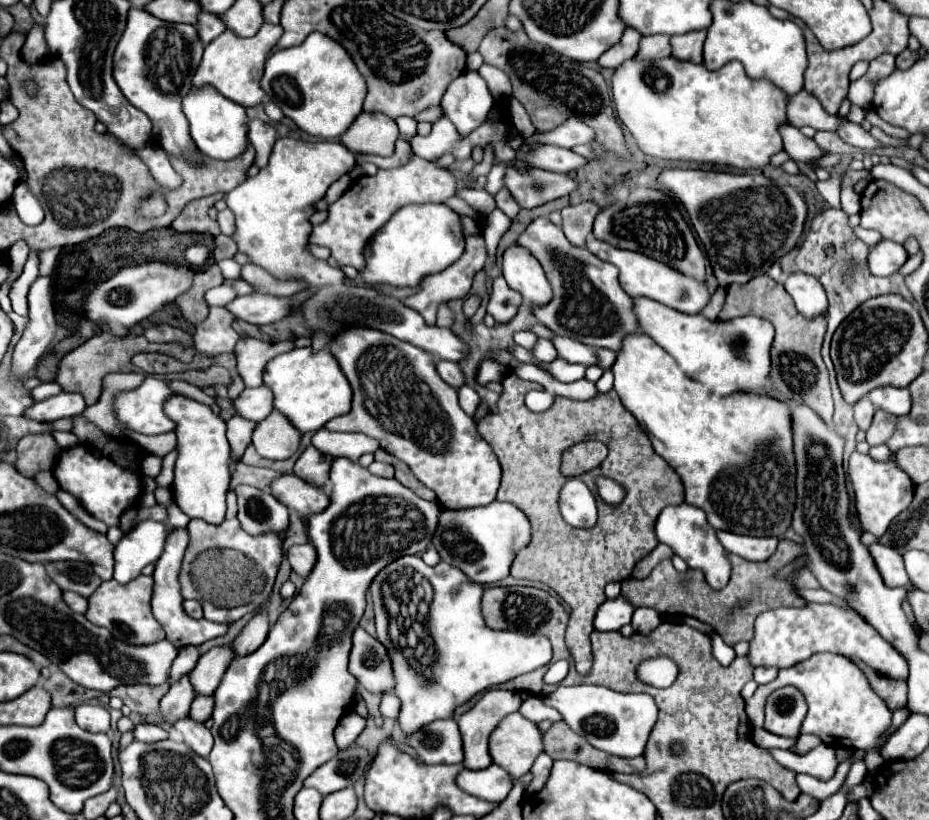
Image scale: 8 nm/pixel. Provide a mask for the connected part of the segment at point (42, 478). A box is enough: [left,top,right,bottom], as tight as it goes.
[35,471,59,493]

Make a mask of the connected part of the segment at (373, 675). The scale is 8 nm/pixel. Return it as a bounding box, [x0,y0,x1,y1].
[349,627,393,693]

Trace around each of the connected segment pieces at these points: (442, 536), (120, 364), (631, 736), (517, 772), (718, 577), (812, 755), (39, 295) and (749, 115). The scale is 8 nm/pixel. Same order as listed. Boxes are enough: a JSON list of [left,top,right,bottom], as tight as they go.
[[433,501,531,583],[57,333,139,405],[545,685,657,757],[489,713,543,779],[655,503,731,589],[771,743,837,781],[13,277,55,377],[611,55,787,169]]

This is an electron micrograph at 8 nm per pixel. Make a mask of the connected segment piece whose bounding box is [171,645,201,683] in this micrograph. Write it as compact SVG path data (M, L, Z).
M193 645L183 647L183 649L179 651L179 655L177 655L173 667L171 667L171 683L173 683L173 681L179 681L181 675L189 673L189 669L193 669L193 665L197 665L199 657L201 657L201 655L199 655L199 649L197 649L197 647L193 647Z

